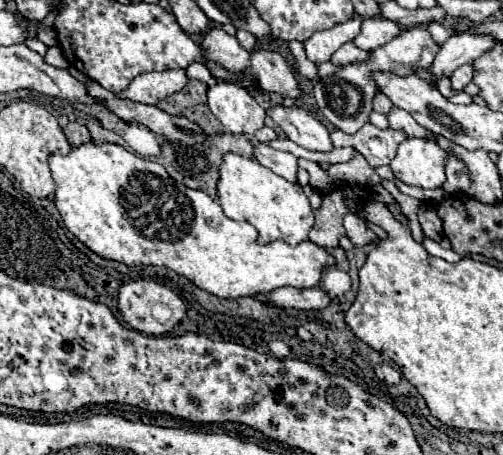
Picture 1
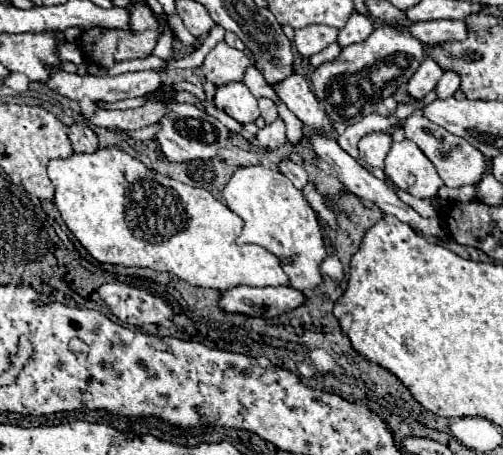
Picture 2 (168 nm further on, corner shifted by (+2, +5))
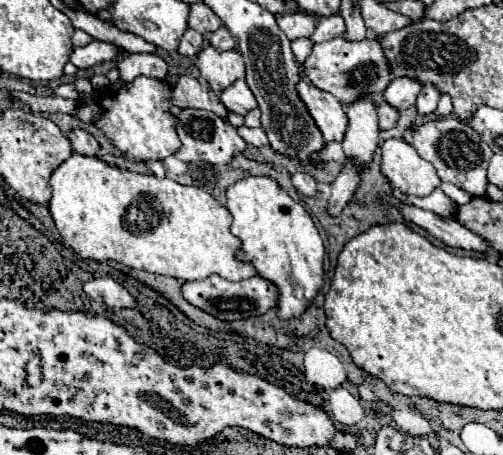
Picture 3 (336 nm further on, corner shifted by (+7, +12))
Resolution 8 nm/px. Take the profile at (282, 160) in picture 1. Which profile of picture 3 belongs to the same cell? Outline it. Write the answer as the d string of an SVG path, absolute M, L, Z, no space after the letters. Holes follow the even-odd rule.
M296 172L296 174L292 176L292 184L294 184L294 188L296 188L302 196L308 196L308 198L314 198L314 196L316 196L316 180L314 180L310 174Z

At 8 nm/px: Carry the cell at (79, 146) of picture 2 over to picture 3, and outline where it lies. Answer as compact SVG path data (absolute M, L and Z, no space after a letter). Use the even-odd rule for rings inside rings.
M72 130L70 142L72 142L72 148L74 148L78 154L96 156L96 154L100 152L100 146L98 146L98 142L94 140L94 136L88 134L88 132L84 132L84 130Z

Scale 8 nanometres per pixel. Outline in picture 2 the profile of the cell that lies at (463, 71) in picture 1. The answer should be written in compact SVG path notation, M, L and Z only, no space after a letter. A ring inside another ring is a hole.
M445 71L443 77L441 77L441 81L437 83L437 89L435 89L437 91L437 97L441 97L441 99L453 97L455 91L459 89L459 85L461 85L459 75L455 71Z

